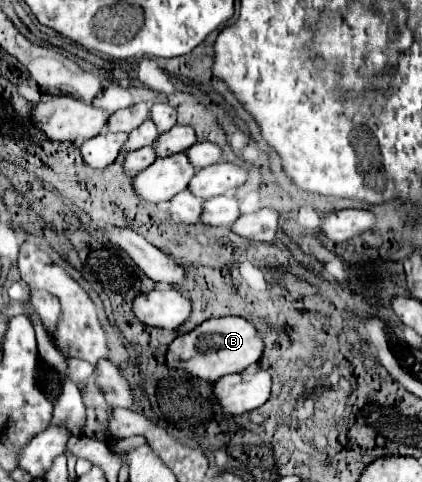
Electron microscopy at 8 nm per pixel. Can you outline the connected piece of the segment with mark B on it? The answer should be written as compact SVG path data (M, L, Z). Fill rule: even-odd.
M241 316L211 318L197 326L193 332L175 338L169 344L167 364L171 368L183 368L203 380L219 380L221 376L243 372L247 366L257 364L263 354L263 340L257 328Z

